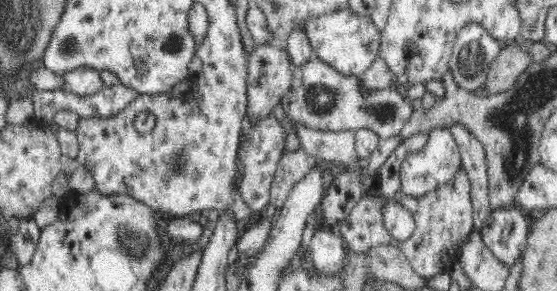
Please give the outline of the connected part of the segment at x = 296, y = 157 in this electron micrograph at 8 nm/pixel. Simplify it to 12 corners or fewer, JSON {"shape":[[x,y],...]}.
{"shape":[[302,147],[278,161],[269,204],[284,207],[290,191],[319,162]]}

